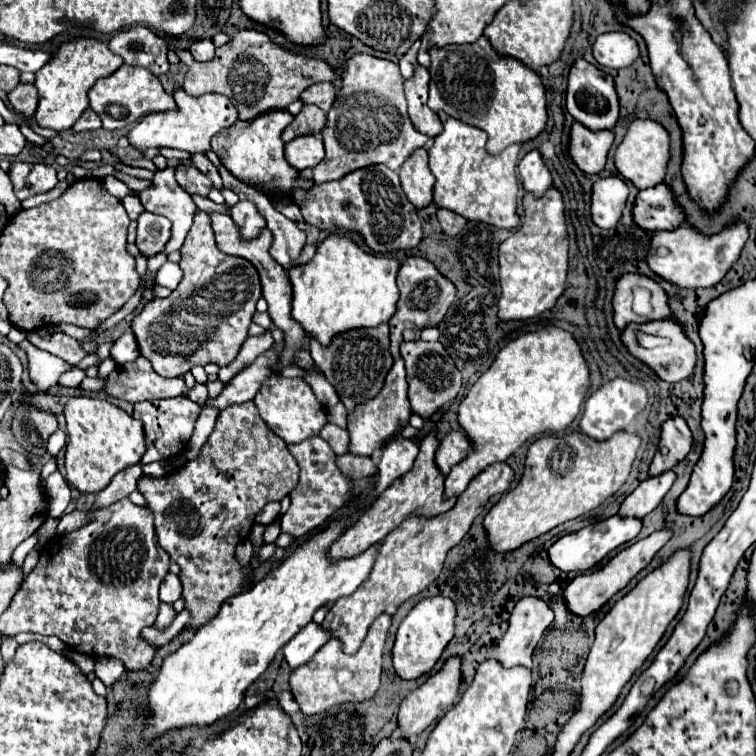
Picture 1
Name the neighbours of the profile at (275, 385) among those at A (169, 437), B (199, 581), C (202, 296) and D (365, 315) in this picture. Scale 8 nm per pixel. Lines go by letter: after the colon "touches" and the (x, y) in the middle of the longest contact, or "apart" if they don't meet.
A: apart
B: touches (268, 424)
C: apart
D: apart

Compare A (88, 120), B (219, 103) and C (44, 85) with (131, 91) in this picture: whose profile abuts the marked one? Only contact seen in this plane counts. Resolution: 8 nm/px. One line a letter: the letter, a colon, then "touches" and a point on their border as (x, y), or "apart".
A: touches (97, 114)
B: touches (160, 111)
C: touches (96, 82)

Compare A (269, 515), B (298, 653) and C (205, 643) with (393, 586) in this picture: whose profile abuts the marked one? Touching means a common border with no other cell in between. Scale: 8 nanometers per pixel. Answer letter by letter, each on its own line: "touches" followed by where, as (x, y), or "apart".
A: apart
B: touches (326, 631)
C: touches (364, 580)

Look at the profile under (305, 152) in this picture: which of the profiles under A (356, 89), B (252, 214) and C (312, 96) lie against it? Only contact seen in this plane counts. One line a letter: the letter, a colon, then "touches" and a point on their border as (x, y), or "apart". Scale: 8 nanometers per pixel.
A: touches (324, 151)
B: apart
C: apart

